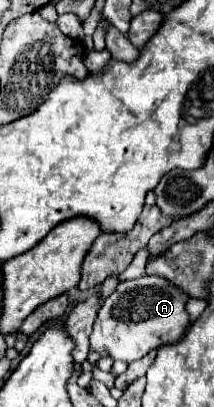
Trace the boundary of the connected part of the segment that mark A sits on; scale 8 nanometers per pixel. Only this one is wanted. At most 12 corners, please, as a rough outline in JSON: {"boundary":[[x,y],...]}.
{"boundary":[[157,275],[121,281],[89,359],[131,363],[189,325],[189,295]]}

